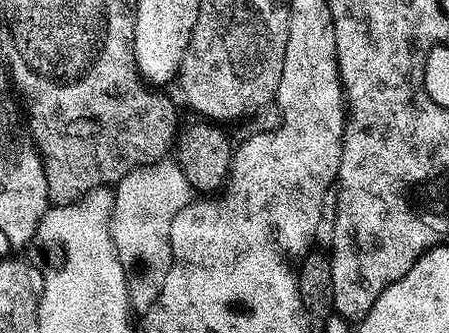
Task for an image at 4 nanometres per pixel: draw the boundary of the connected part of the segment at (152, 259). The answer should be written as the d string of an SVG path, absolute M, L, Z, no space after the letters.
M158 162L154 164L146 164L142 168L134 168L130 172L126 172L126 176L122 176L122 180L115 183L114 193L112 196L112 219L108 227L112 233L112 239L116 245L116 255L120 257L120 263L123 264L125 271L130 272L128 274L128 301L133 311L140 310L140 312L146 312L152 306L155 306L158 296L162 292L162 284L166 284L166 276L170 272L172 267L172 245L168 237L170 236L170 224L174 224L174 216L178 216L178 211L172 208L172 200L168 200L168 204L164 206L164 198L160 200L156 194L152 194L152 170L158 168Z

